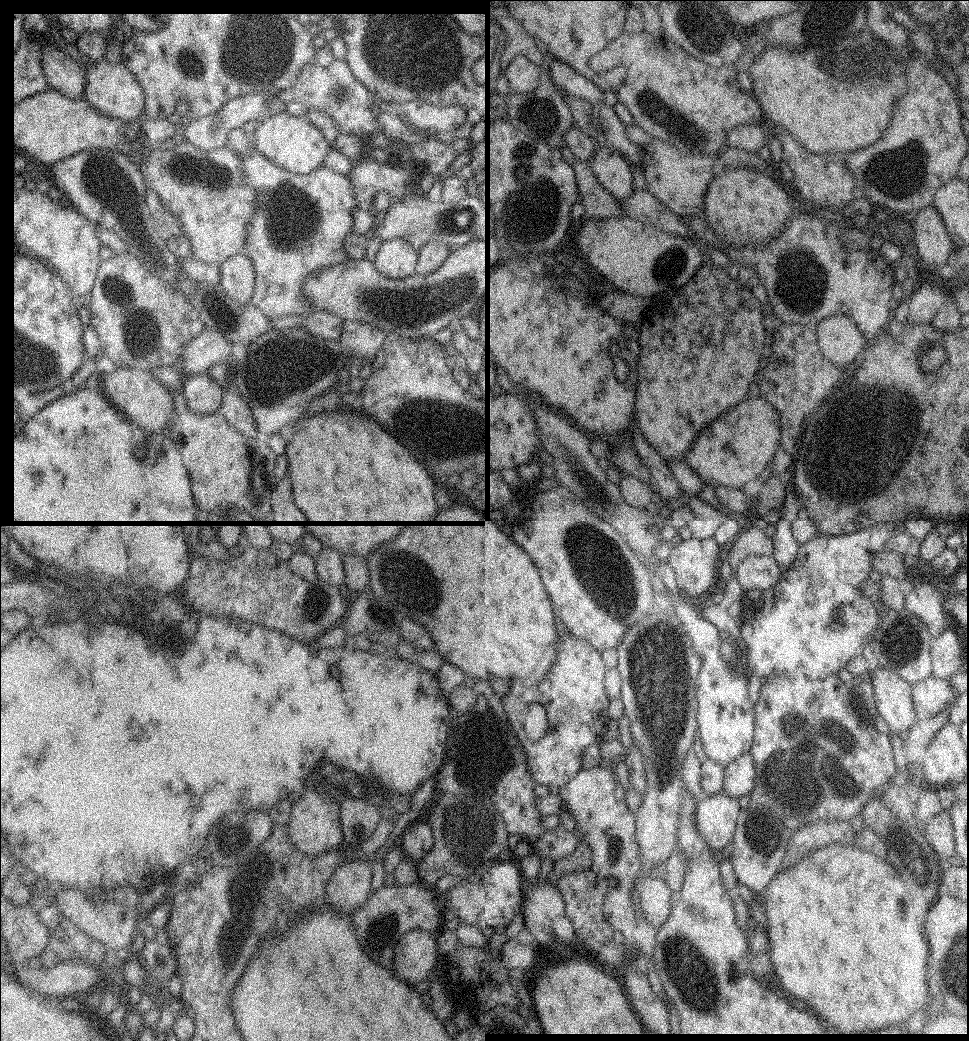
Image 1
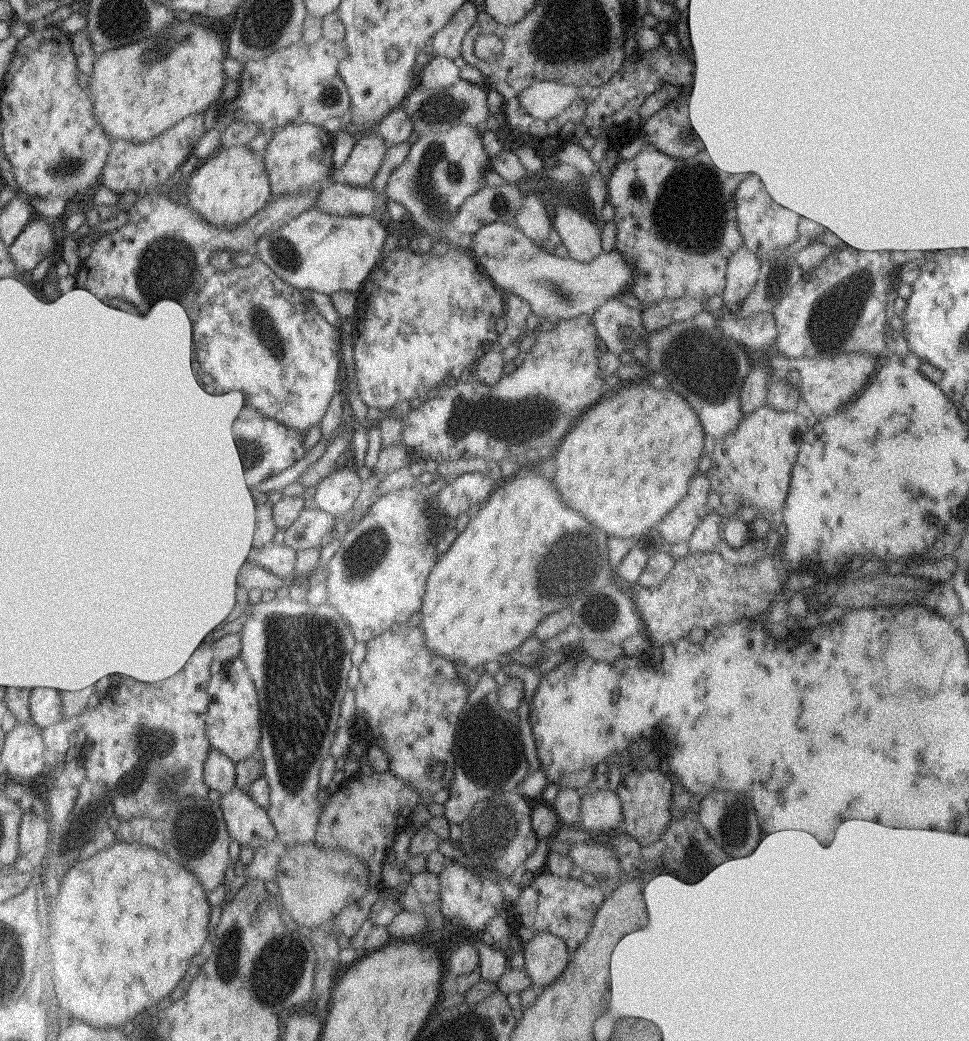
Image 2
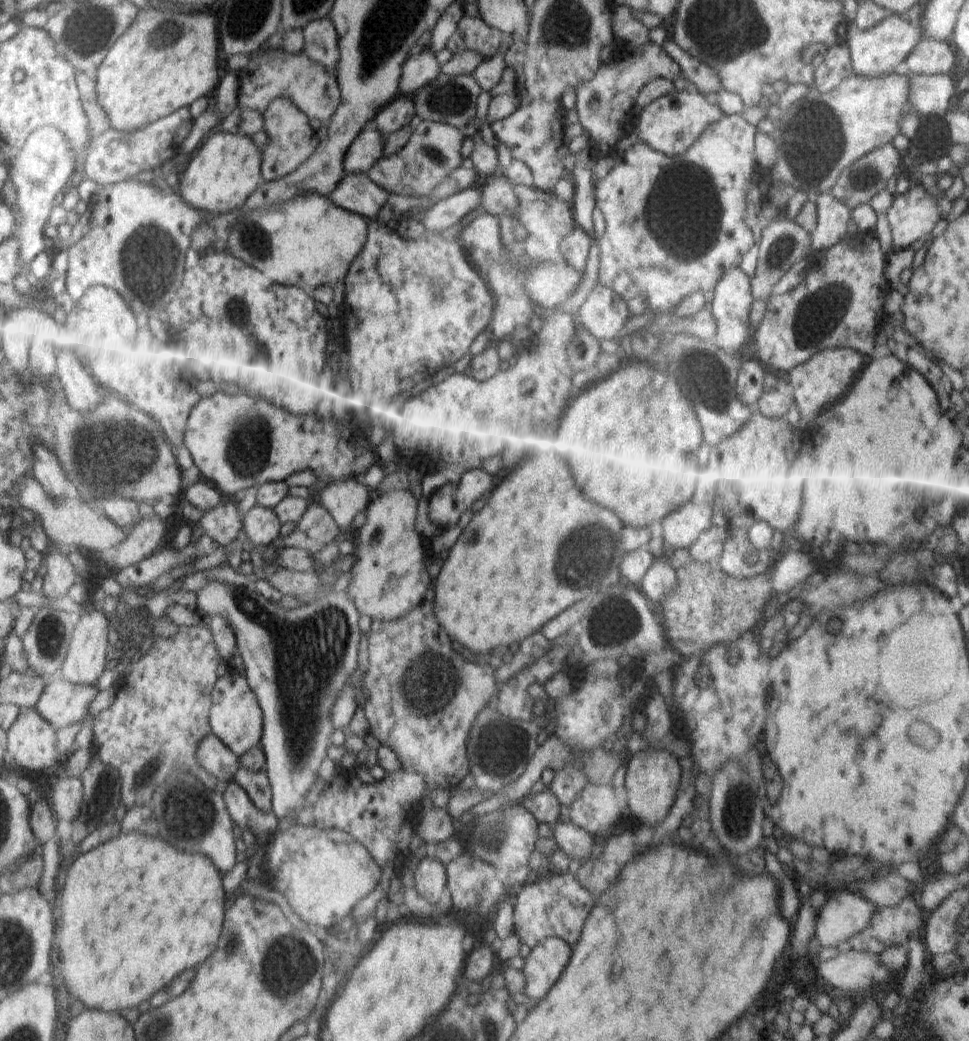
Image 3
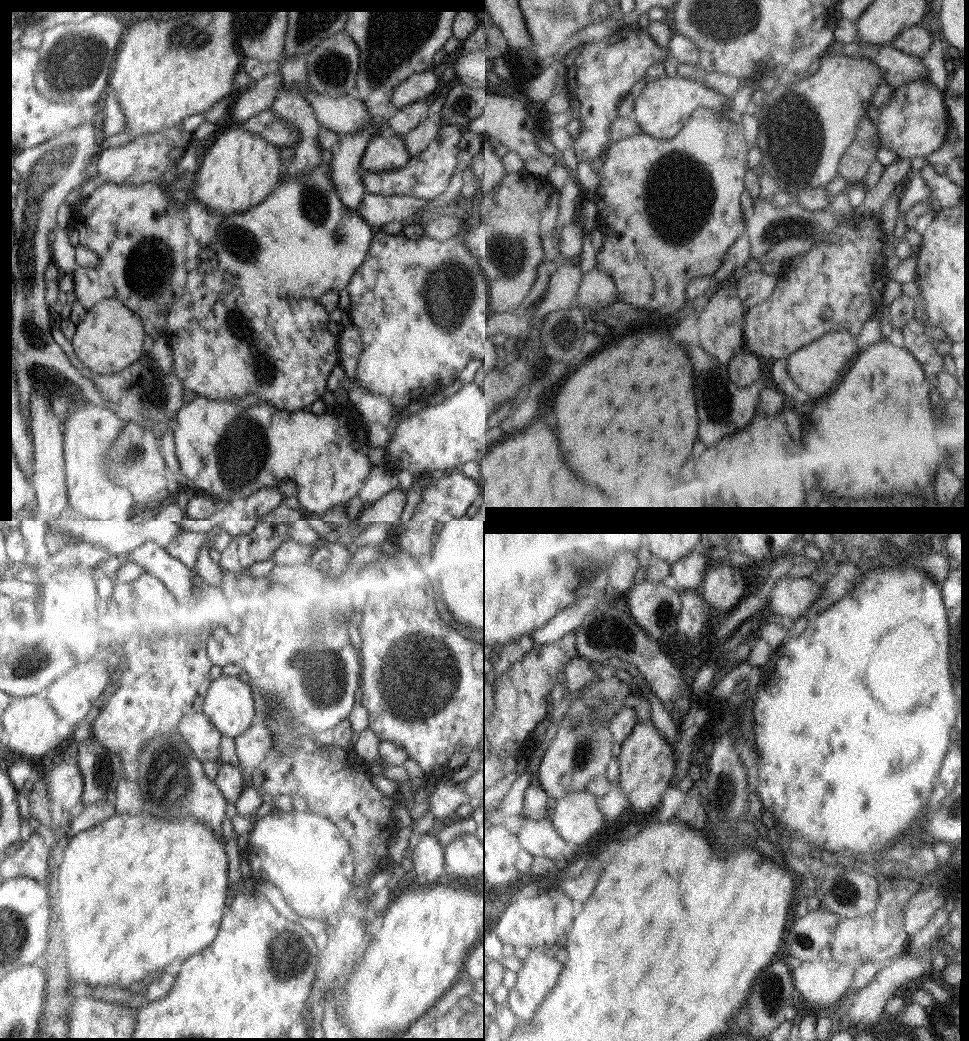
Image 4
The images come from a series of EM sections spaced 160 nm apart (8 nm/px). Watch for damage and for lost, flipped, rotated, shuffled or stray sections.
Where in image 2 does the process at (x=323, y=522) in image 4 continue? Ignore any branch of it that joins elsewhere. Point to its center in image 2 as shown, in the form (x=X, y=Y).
(x=337, y=496)

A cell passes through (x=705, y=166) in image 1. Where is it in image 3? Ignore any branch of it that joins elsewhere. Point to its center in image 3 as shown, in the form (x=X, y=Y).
(x=290, y=145)

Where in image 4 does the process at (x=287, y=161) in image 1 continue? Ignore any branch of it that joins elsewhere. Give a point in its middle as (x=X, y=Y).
(x=665, y=104)

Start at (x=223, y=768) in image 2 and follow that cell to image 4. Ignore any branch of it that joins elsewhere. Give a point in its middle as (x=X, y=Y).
(x=204, y=739)

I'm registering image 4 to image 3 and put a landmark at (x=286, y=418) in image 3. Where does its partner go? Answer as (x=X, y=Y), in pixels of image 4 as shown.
(x=282, y=430)

